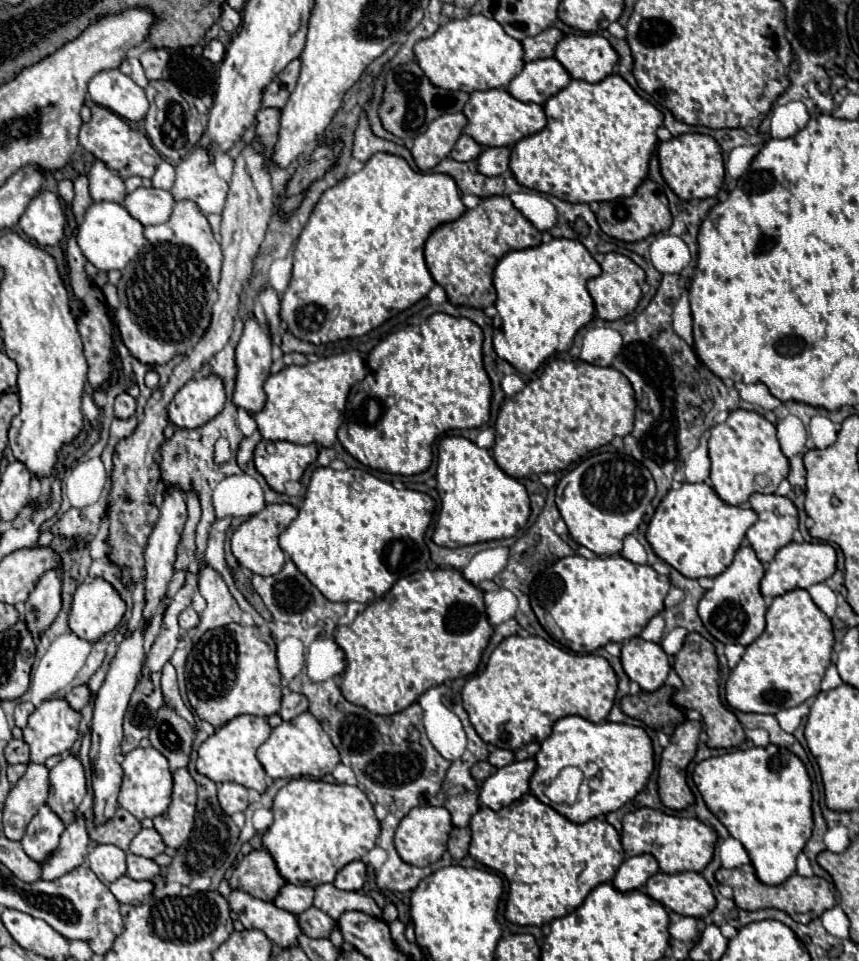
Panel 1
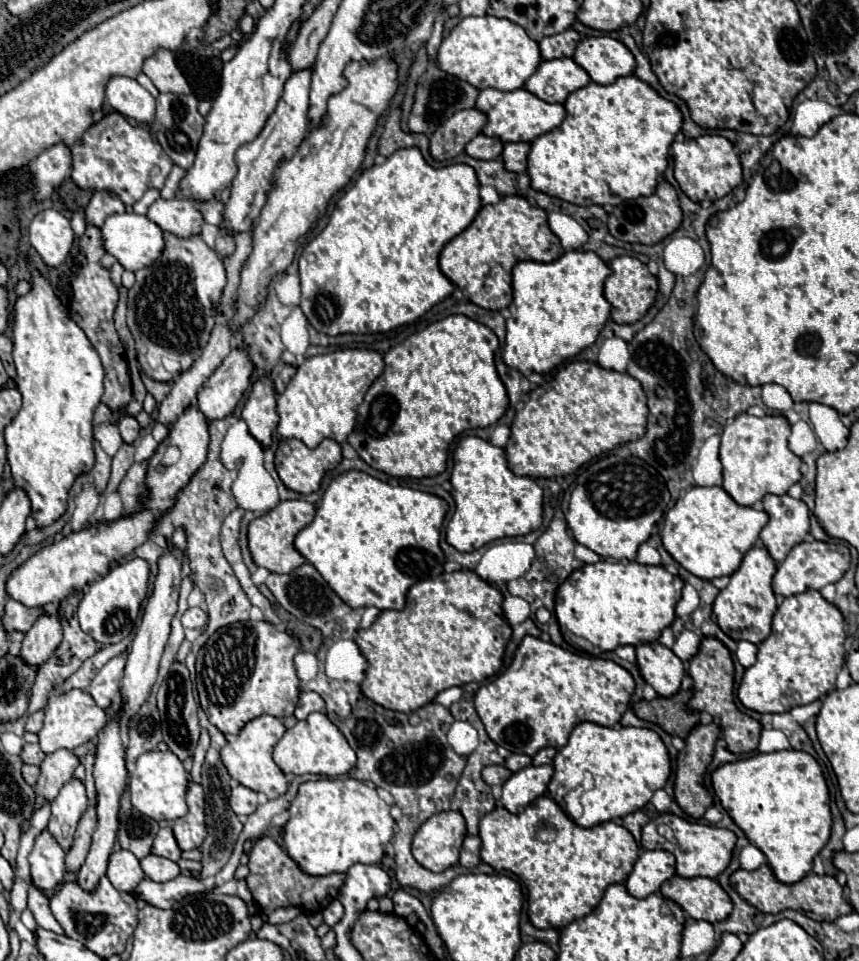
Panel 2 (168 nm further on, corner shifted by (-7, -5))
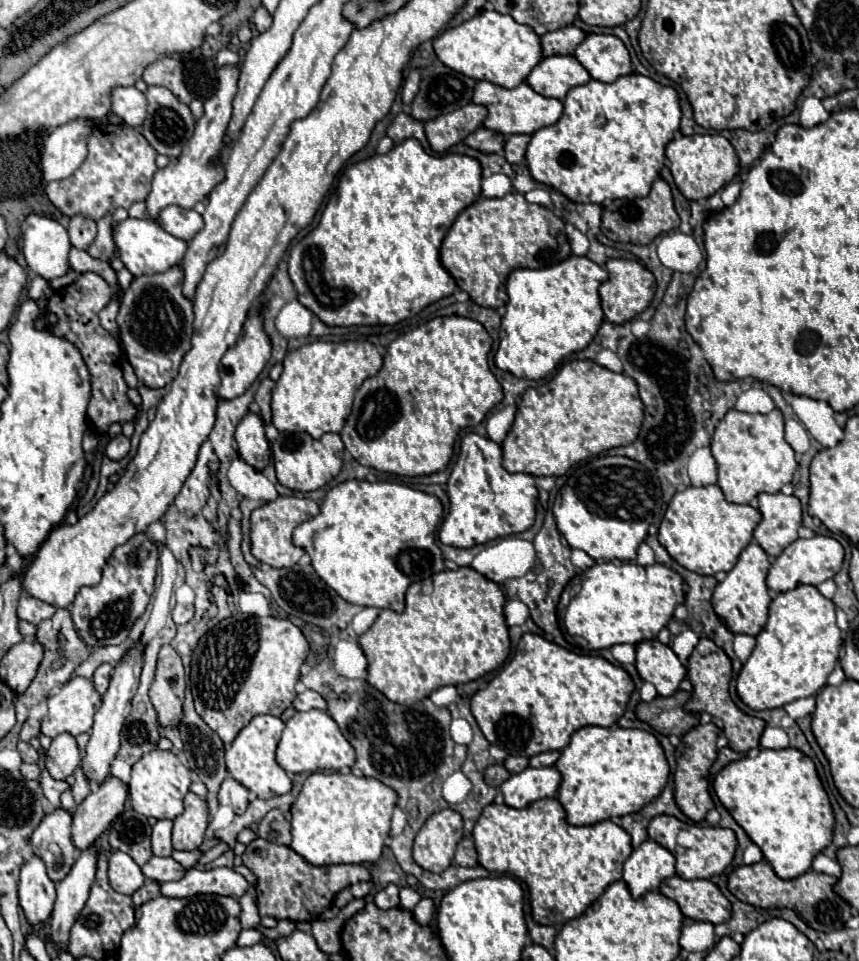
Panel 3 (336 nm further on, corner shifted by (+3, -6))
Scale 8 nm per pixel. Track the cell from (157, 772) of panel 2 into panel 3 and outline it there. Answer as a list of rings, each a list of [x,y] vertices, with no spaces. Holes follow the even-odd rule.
[[[152,750],[132,766],[132,778],[128,782],[132,808],[144,816],[152,816],[158,820],[162,818],[174,820],[184,810],[182,798],[188,792],[190,782],[192,782],[192,772],[186,766],[182,766],[172,752]]]

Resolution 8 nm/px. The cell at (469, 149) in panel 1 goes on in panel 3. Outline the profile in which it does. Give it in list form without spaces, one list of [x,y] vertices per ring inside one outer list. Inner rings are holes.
[[[480,126],[478,130],[474,130],[468,138],[466,144],[482,154],[502,154],[502,146],[504,146],[504,136],[498,132],[492,132],[484,126]]]

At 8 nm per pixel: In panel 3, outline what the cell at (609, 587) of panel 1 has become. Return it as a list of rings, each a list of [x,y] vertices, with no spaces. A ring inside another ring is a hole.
[[[596,562],[580,574],[580,580],[582,588],[566,606],[562,622],[570,636],[588,640],[594,650],[656,638],[672,618],[674,608],[684,602],[680,574],[662,564],[636,566],[630,562]]]

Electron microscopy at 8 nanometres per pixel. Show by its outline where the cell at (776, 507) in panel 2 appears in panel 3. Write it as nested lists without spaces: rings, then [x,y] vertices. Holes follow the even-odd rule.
[[[782,492],[760,494],[758,502],[762,522],[754,530],[754,540],[770,558],[776,558],[798,538],[798,528],[802,526],[802,508],[796,496],[784,496]]]

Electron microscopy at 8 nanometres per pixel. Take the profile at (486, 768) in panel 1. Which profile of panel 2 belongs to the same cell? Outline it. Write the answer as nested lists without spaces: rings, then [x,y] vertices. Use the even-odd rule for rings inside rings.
[[[488,765],[482,769],[482,777],[488,785],[504,785],[510,779],[512,771],[506,765]]]

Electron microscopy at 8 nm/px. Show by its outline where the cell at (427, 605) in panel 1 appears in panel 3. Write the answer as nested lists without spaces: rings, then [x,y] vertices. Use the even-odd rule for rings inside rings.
[[[472,568],[444,570],[432,574],[426,580],[414,582],[406,592],[406,608],[402,614],[394,610],[382,610],[368,632],[360,636],[360,648],[368,658],[368,684],[382,692],[390,702],[416,704],[430,692],[446,684],[472,682],[492,670],[496,670],[508,656],[510,638],[508,626],[502,614],[506,602],[504,592],[482,574]]]

